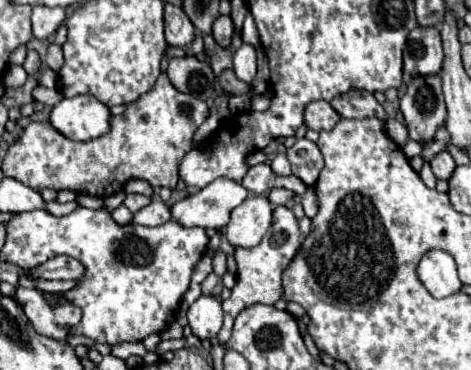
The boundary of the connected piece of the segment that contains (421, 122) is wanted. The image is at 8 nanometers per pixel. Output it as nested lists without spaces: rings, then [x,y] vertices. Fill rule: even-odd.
[[[411,77],[407,93],[401,99],[401,113],[413,141],[431,139],[447,117],[441,93],[441,77]]]

